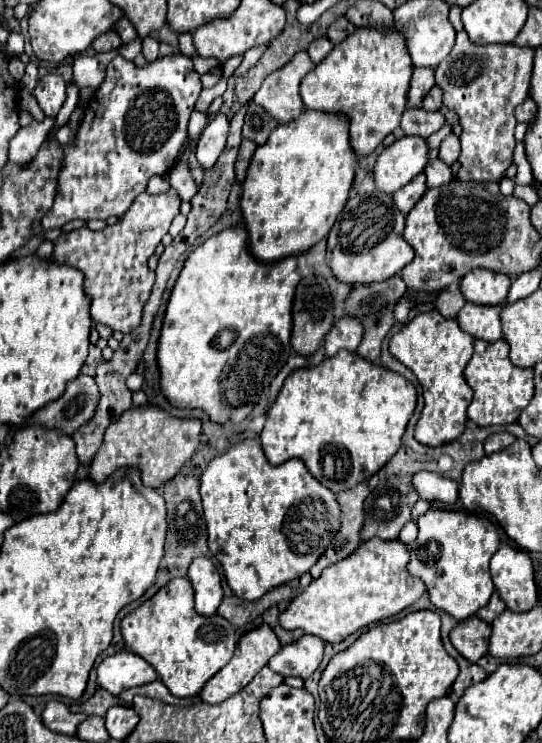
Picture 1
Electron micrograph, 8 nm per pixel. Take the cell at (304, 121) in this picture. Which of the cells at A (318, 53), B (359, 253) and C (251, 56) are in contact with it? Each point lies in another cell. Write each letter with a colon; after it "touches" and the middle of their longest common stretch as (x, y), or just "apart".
A: apart
B: touches (339, 213)
C: apart

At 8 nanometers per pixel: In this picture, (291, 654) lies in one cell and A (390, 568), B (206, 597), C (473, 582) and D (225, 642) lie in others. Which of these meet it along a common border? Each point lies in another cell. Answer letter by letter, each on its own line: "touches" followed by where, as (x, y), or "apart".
A: touches (315, 635)
B: apart
C: apart
D: apart

